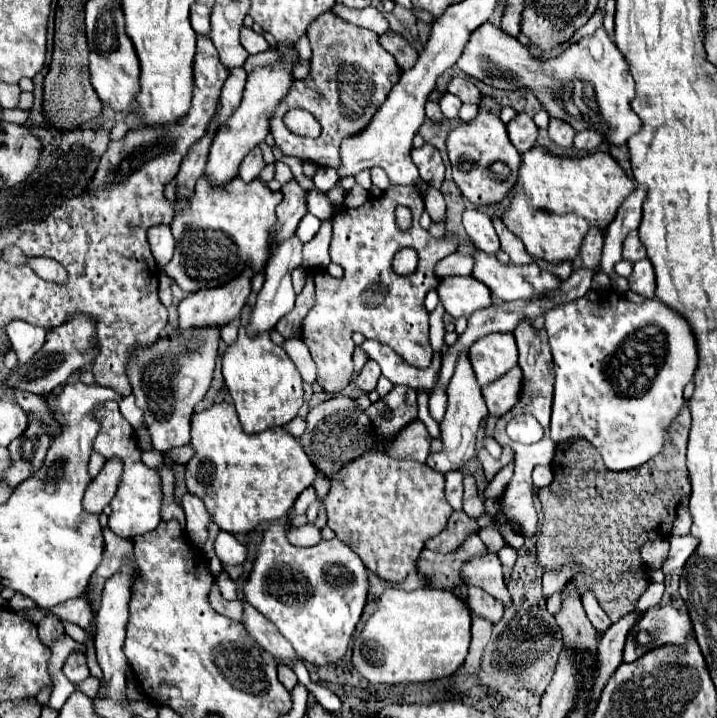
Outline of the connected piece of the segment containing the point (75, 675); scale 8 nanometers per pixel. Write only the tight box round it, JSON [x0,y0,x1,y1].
[63,651,89,685]

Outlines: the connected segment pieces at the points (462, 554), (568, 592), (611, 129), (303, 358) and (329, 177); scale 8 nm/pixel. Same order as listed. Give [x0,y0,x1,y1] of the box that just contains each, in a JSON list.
[[417,533,485,589],[555,581,595,655],[457,23,641,145],[283,339,317,385],[313,169,339,193]]

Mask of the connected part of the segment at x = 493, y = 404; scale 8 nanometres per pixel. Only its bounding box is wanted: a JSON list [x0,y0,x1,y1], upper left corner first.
[483,367,521,417]

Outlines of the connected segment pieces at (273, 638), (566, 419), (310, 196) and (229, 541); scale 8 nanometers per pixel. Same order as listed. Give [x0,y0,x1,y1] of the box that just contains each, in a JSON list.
[[241,599,295,661],[543,289,697,471],[307,189,333,221],[215,531,247,565]]

